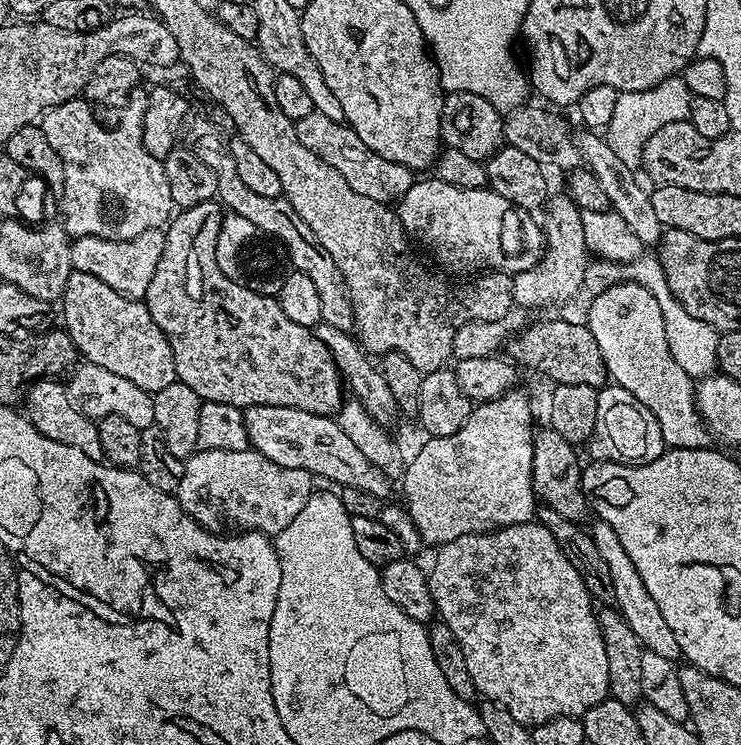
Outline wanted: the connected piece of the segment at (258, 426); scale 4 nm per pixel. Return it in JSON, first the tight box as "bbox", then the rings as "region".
{"bbox":[243,406,393,501],"region":[[[250,406],[243,409],[244,432],[248,435],[248,443],[255,451],[261,452],[270,462],[278,466],[290,466],[294,470],[306,470],[314,478],[325,476],[330,483],[340,488],[353,488],[354,490],[366,490],[366,494],[374,494],[380,501],[389,499],[392,492],[393,481],[358,446],[354,446],[354,438],[342,430],[342,426],[330,416],[310,414],[306,410],[287,408],[286,406]]]}

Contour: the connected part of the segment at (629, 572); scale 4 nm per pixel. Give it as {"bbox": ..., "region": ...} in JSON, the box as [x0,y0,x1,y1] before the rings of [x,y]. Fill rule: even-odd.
{"bbox":[590,519,681,661],"region":[[[597,519],[595,523],[596,525],[590,528],[590,535],[594,546],[598,546],[606,566],[610,568],[610,578],[612,579],[610,596],[611,599],[616,599],[614,601],[616,611],[622,614],[622,618],[626,618],[630,630],[634,630],[641,646],[660,654],[663,658],[679,661],[681,655],[678,641],[674,639],[674,634],[670,634],[670,626],[666,623],[666,618],[662,618],[662,610],[658,610],[654,598],[650,598],[650,594],[646,590],[646,582],[642,582],[638,569],[634,567],[634,562],[630,562],[630,554],[626,554],[622,541],[618,539],[618,534],[614,534],[614,530],[610,530],[610,526],[605,520]]]}

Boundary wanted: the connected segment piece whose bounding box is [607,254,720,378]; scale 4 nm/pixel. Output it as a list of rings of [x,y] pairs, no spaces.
[[[645,255],[643,258],[635,260],[632,263],[609,263],[607,268],[609,276],[607,279],[609,281],[616,282],[623,276],[628,277],[636,284],[646,286],[646,290],[650,290],[650,294],[654,294],[654,298],[658,298],[658,302],[662,306],[664,321],[666,322],[668,349],[674,358],[674,362],[678,362],[678,366],[682,366],[682,370],[686,370],[688,376],[703,378],[711,376],[717,371],[716,355],[718,354],[718,338],[720,337],[720,333],[715,328],[711,328],[706,322],[694,318],[694,314],[686,311],[672,297],[672,291],[669,290],[668,283],[666,282],[666,274],[655,255]]]

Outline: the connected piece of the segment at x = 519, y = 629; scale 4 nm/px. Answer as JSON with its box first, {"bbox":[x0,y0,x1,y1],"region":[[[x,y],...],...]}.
{"bbox":[427,522,609,726],"region":[[[539,522],[527,524],[511,524],[509,528],[497,528],[490,532],[475,532],[466,534],[462,538],[454,538],[454,542],[446,542],[435,549],[436,557],[432,560],[432,569],[427,569],[430,594],[436,603],[436,611],[439,619],[458,638],[458,646],[462,646],[462,654],[466,658],[466,670],[470,670],[470,678],[474,678],[474,686],[477,693],[483,699],[492,700],[495,704],[501,704],[518,722],[529,726],[535,726],[542,722],[550,722],[559,716],[583,717],[590,706],[598,706],[598,702],[609,699],[608,671],[606,670],[606,642],[602,642],[602,630],[600,629],[600,617],[597,609],[592,609],[593,593],[586,590],[586,582],[582,582],[582,574],[566,558],[562,546],[554,542],[554,534],[546,530],[546,526]]]}

